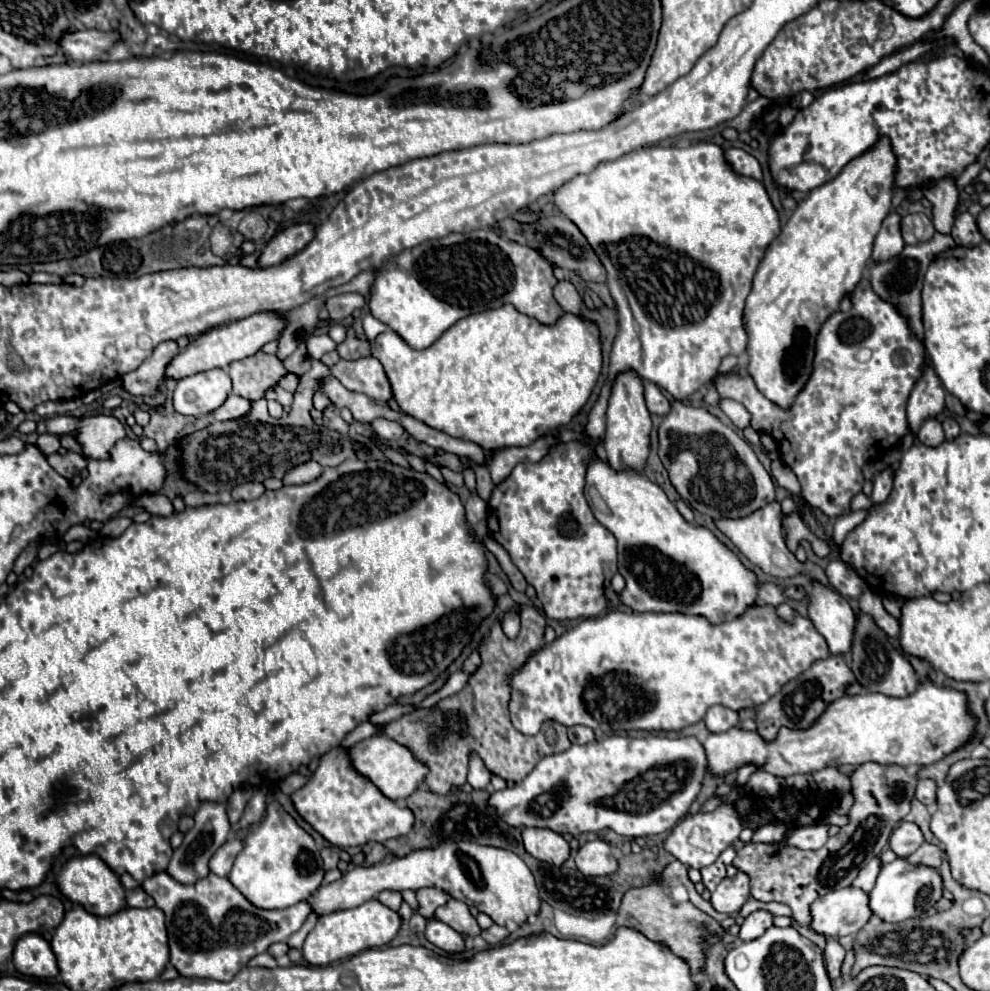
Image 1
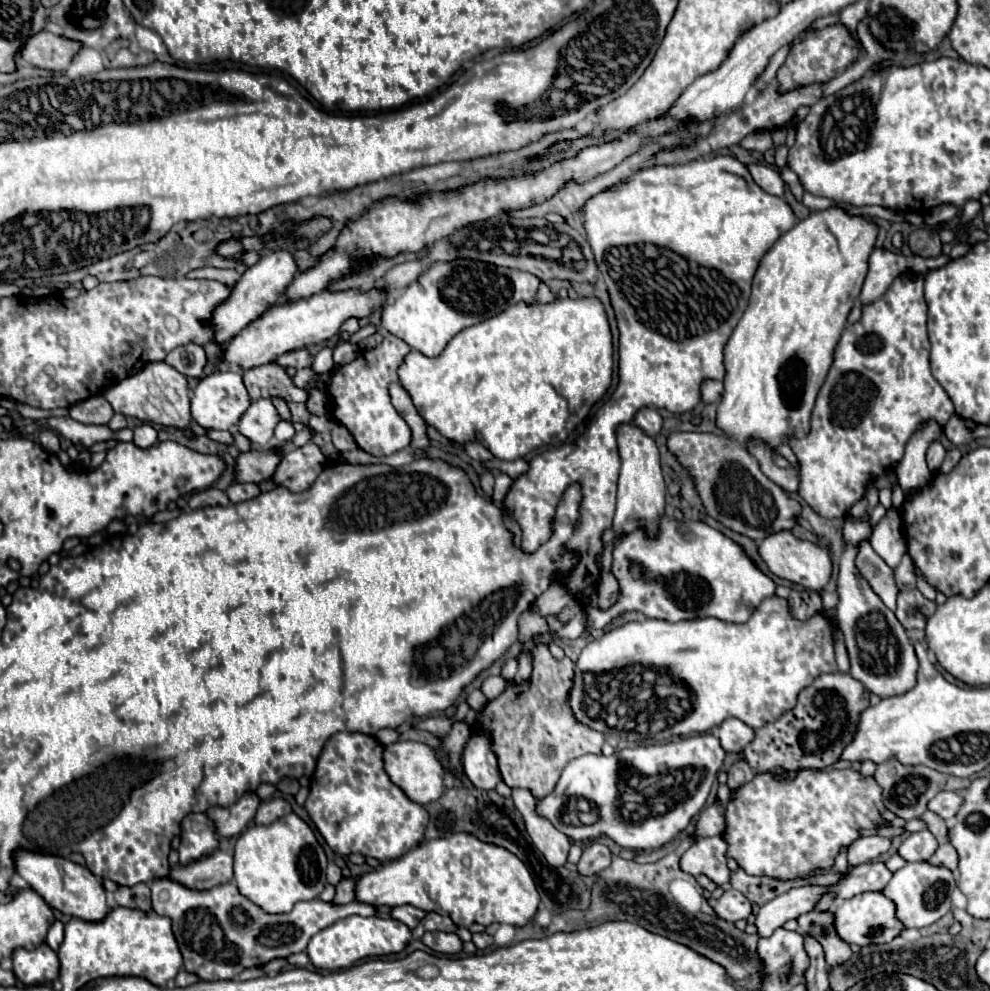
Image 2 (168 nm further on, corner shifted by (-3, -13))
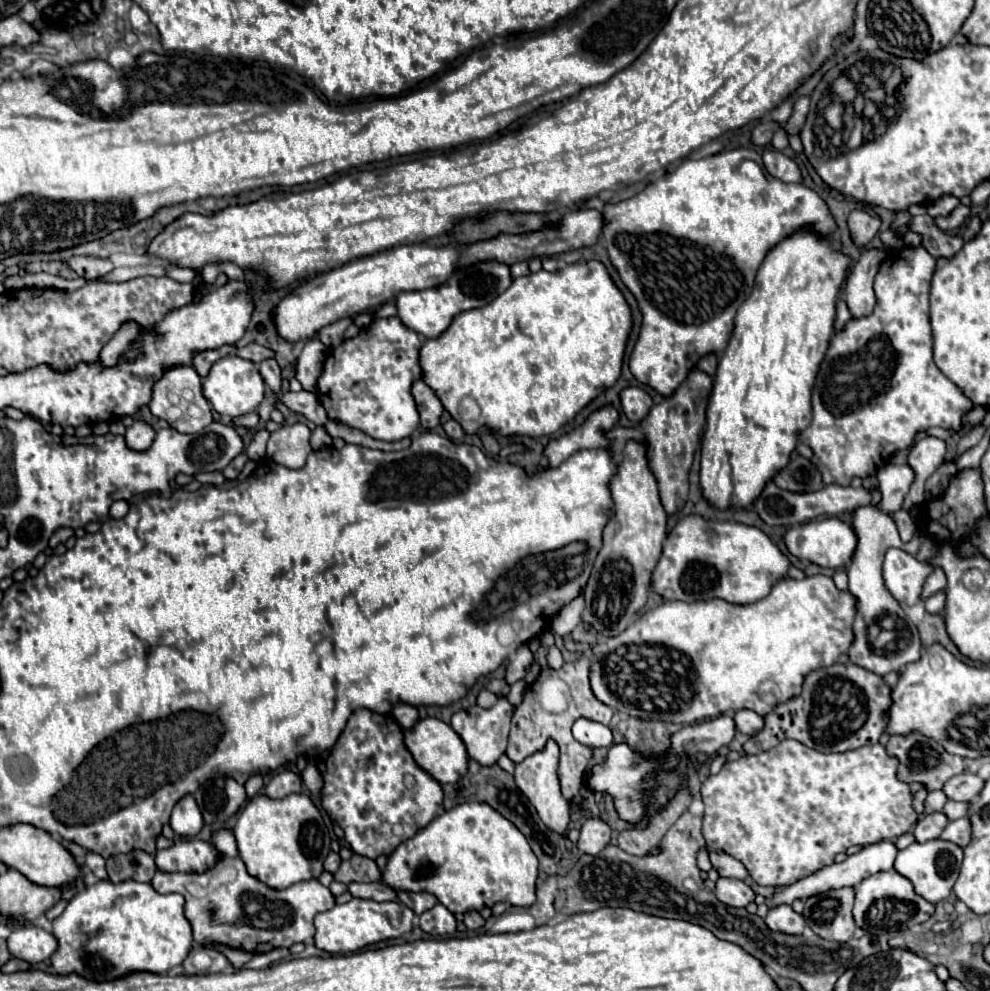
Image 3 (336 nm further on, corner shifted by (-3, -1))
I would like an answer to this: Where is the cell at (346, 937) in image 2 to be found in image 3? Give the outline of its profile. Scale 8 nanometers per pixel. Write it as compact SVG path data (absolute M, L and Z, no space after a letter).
M352 898L346 904L338 904L332 910L320 912L314 920L316 924L316 948L330 954L350 954L358 952L370 944L400 938L412 930L414 912L400 902L374 902Z

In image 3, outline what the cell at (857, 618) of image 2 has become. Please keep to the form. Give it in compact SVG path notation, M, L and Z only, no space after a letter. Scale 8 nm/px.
M886 464L876 472L876 480L882 490L882 502L878 506L862 506L860 510L854 510L854 520L852 526L858 536L858 548L854 552L854 558L848 568L848 590L858 598L858 614L854 618L854 642L848 650L850 662L856 666L862 666L874 674L888 674L892 670L902 670L908 662L916 662L920 658L920 636L914 626L914 622L906 616L904 608L888 594L888 588L884 586L882 578L882 562L884 554L888 548L901 548L909 554L915 556L919 550L922 530L918 530L917 535L909 543L902 542L896 530L894 520L890 518L890 512L902 508L902 500L908 494L912 486L912 470L908 466L896 466L896 464Z

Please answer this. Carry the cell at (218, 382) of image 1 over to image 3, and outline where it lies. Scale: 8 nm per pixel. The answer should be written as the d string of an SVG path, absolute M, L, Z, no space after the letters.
M226 356L214 362L208 378L204 378L204 396L210 400L214 410L230 418L252 412L264 400L264 390L266 390L266 382L260 376L258 368L250 360L244 360L238 356Z

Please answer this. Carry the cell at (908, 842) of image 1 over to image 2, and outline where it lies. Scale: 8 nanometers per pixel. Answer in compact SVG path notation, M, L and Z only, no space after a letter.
M920 830L920 832L912 832L898 848L898 854L906 860L906 862L924 862L928 860L938 848L936 838L928 832L928 830Z

